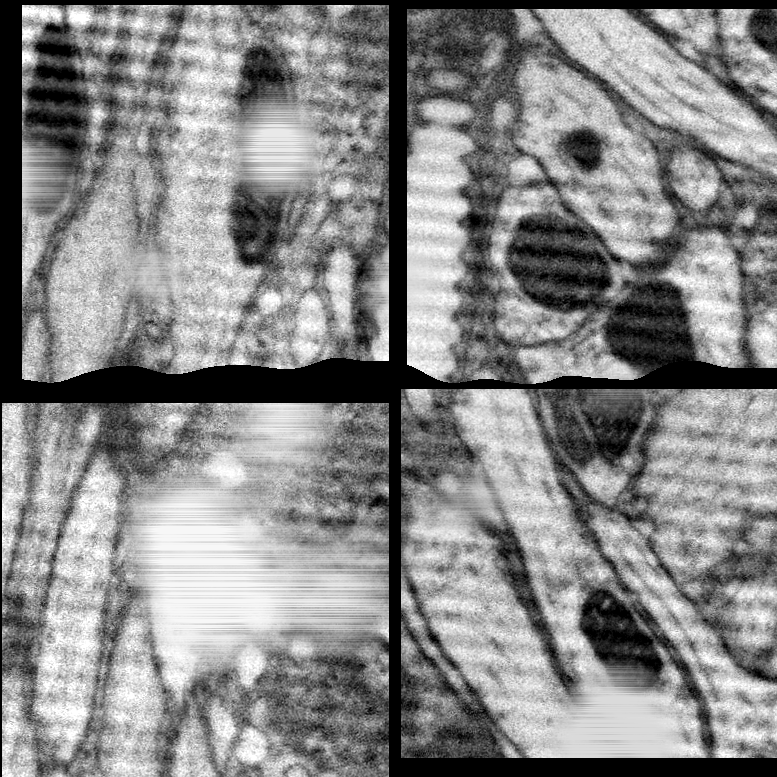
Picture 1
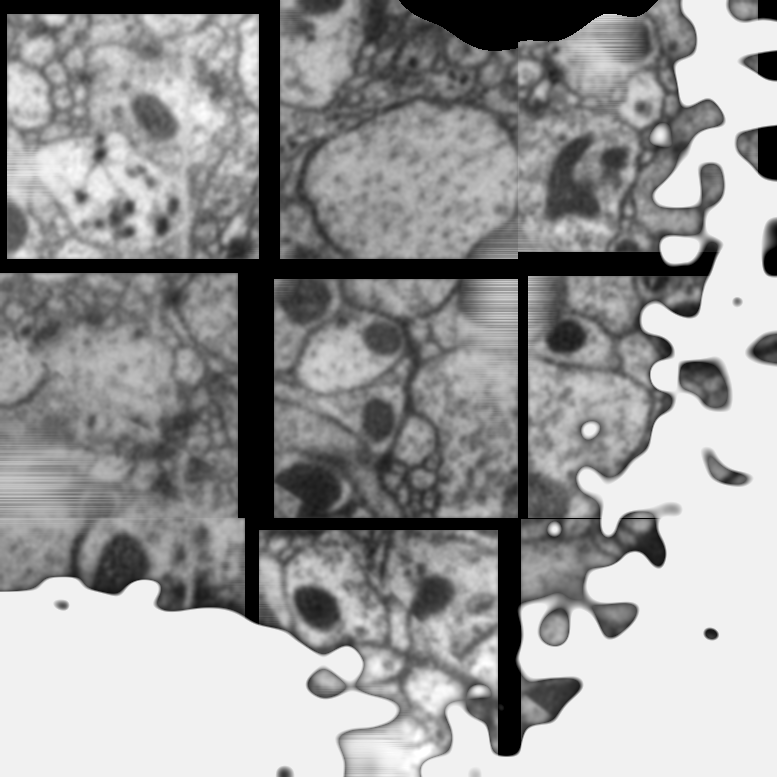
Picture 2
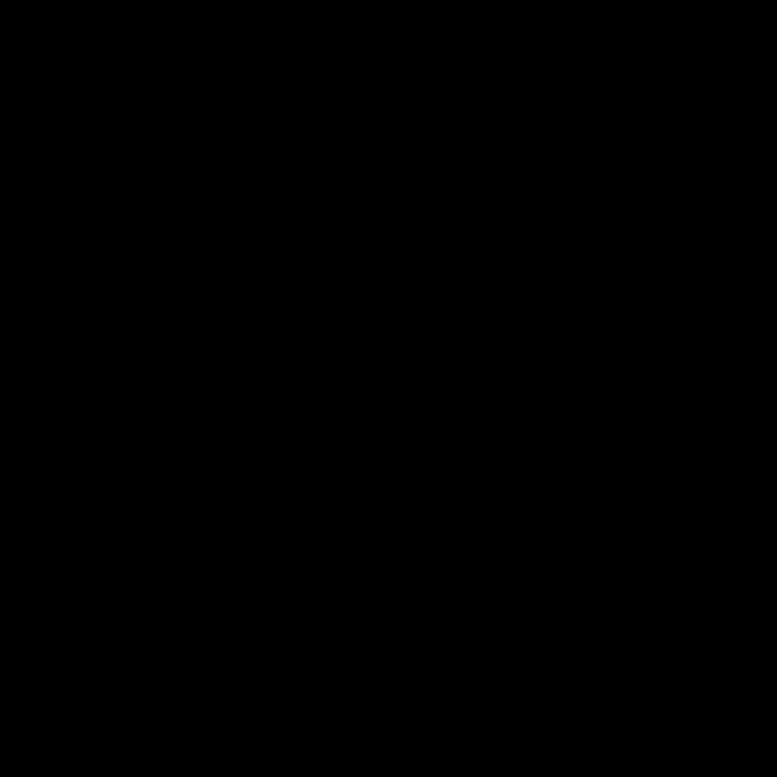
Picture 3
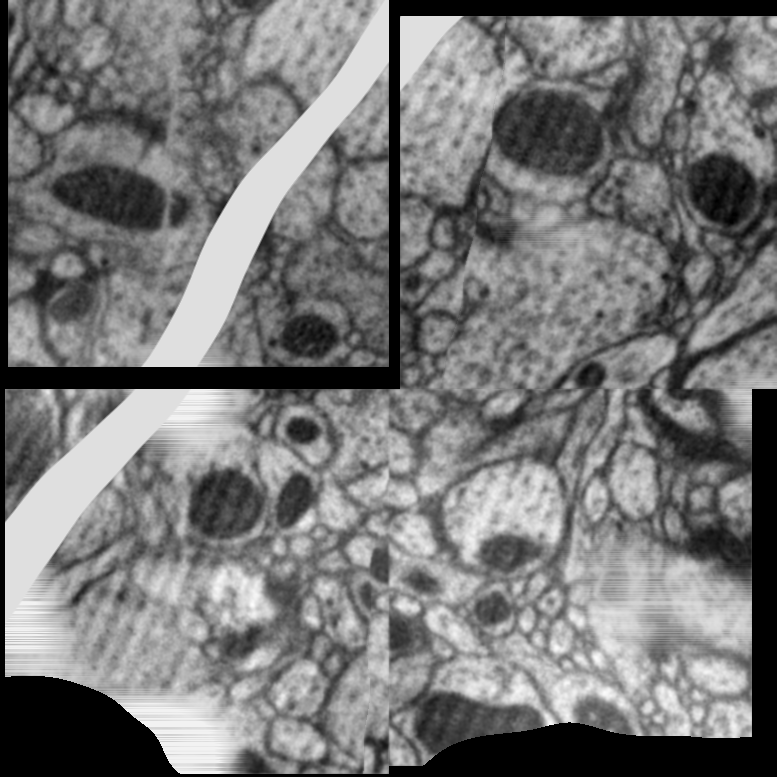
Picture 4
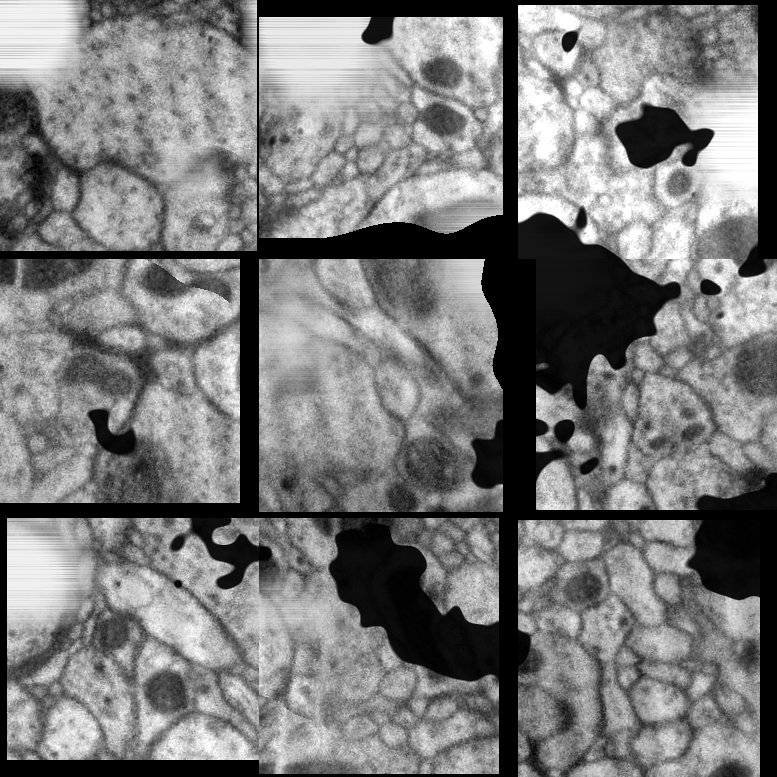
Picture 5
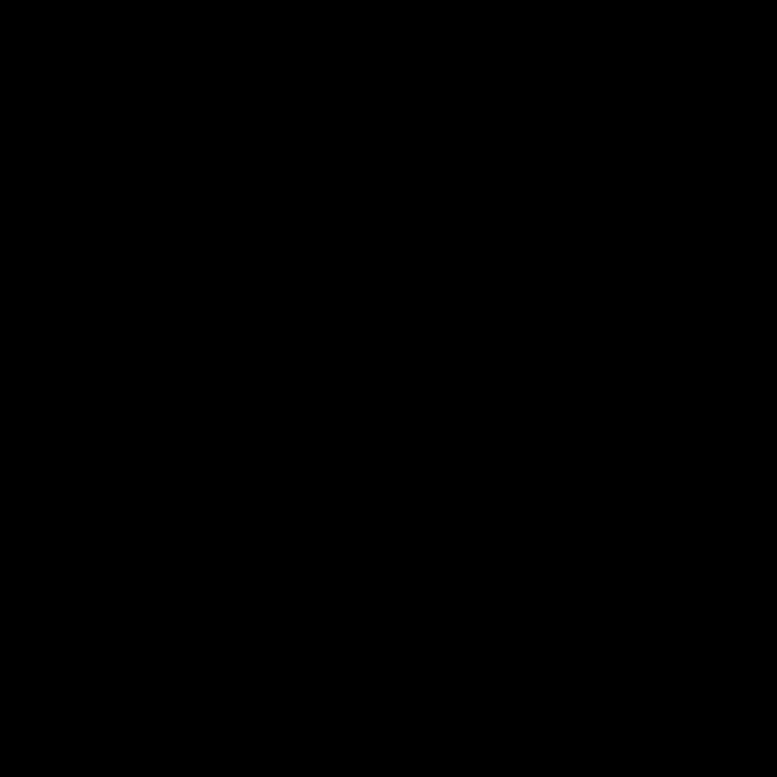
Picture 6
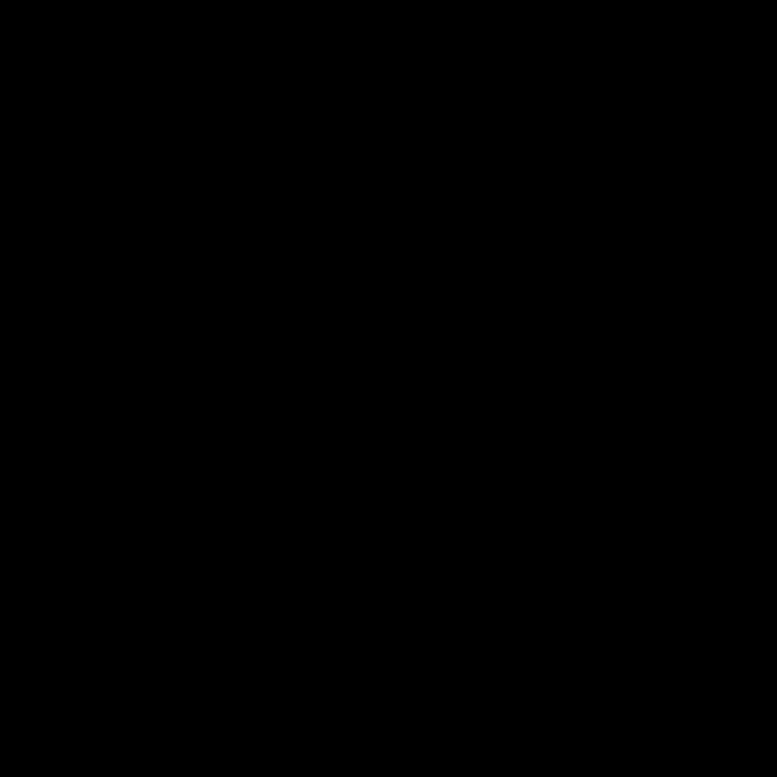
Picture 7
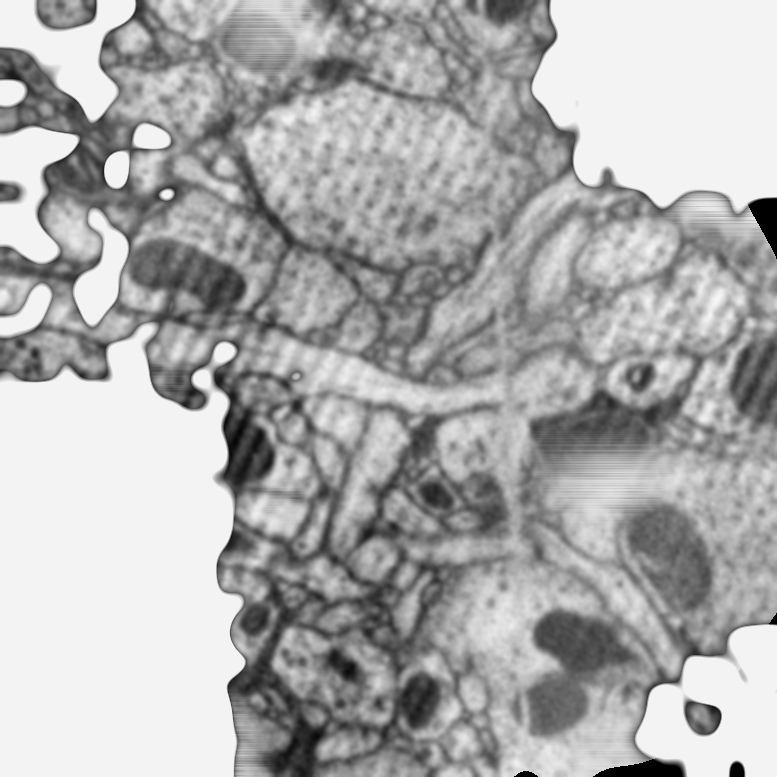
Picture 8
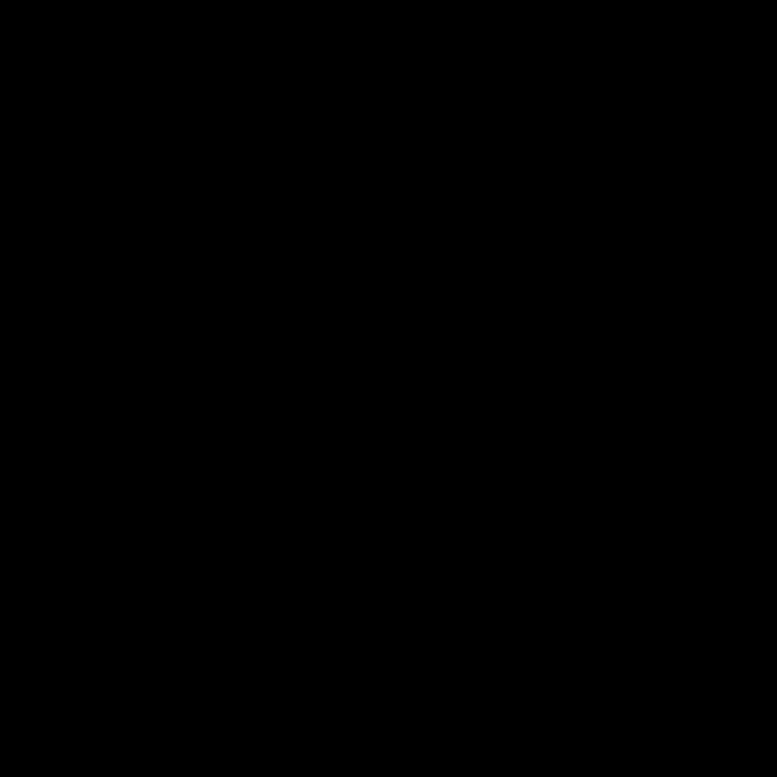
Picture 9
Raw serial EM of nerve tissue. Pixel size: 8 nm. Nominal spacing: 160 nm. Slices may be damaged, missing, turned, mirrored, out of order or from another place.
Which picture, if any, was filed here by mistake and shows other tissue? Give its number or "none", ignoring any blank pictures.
1

